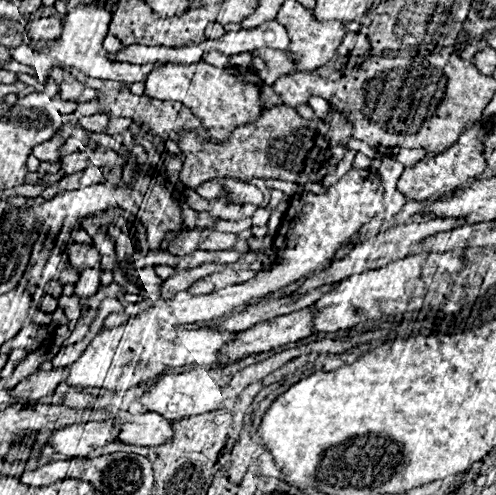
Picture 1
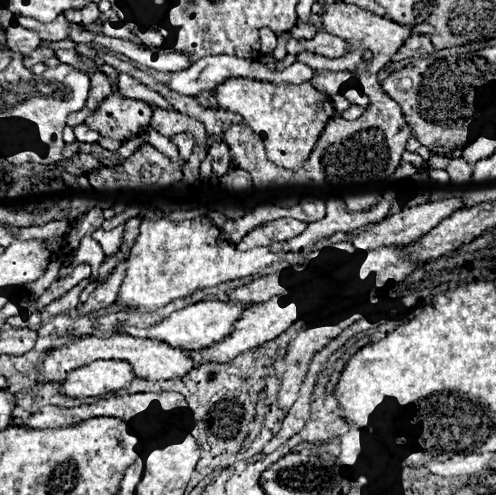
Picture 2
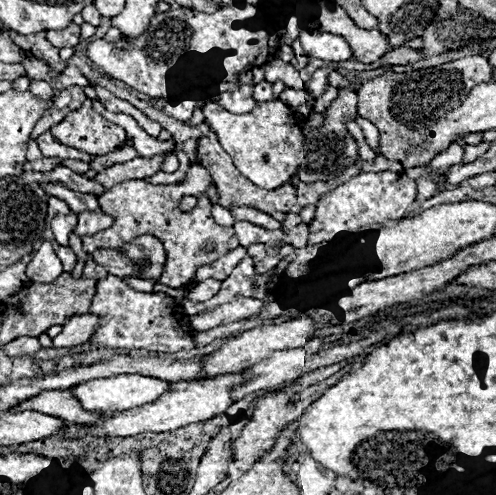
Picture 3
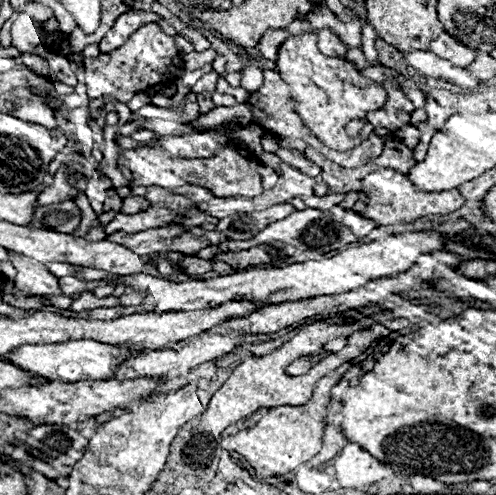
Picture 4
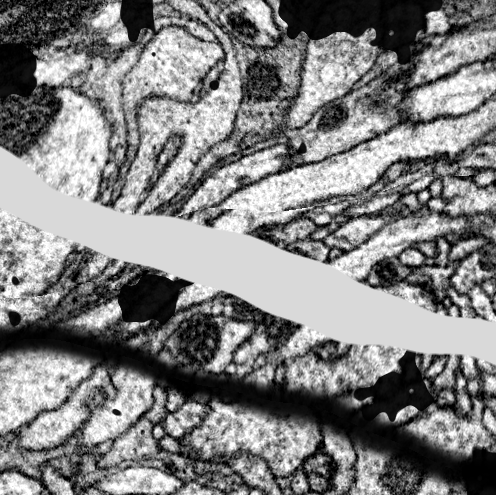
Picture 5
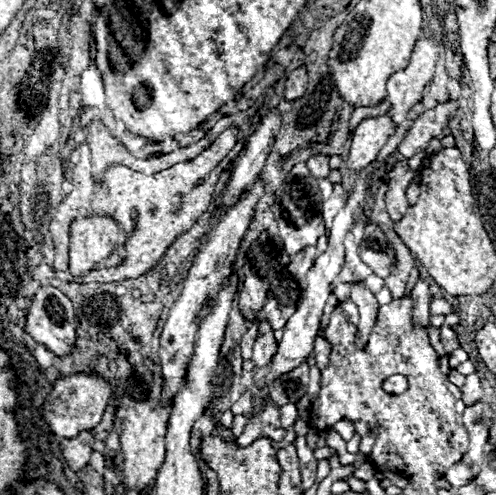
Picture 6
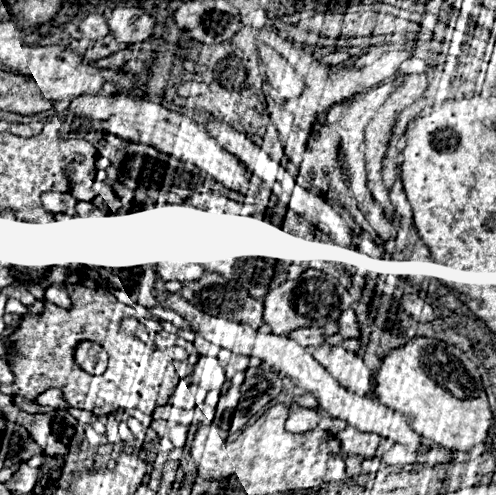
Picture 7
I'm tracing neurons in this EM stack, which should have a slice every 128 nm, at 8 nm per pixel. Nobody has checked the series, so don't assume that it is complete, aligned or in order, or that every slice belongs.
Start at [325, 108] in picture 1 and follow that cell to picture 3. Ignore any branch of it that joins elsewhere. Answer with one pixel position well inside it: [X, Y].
[318, 82]

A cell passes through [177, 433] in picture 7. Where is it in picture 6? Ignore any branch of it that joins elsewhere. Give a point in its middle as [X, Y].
[438, 304]

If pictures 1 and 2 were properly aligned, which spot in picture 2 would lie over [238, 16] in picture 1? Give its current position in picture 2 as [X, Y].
[292, 20]

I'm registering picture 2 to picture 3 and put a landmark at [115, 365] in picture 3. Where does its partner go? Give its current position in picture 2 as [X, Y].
[159, 305]

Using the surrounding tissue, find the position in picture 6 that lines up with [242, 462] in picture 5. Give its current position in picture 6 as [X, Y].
[482, 220]

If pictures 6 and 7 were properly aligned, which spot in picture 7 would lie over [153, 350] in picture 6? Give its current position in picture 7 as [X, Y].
[183, 106]

